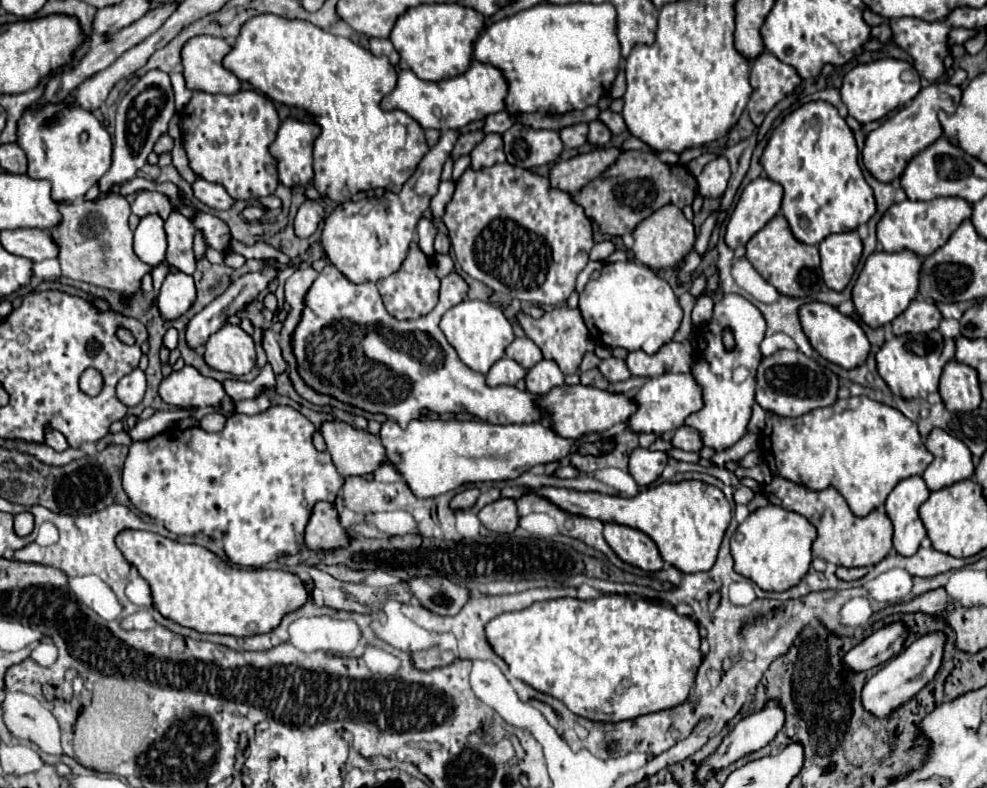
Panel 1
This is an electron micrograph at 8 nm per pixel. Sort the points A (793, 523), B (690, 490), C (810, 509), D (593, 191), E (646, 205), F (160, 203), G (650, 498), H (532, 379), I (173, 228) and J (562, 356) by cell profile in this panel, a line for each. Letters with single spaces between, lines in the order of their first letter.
A
B G
C
D E
F
H
I
J

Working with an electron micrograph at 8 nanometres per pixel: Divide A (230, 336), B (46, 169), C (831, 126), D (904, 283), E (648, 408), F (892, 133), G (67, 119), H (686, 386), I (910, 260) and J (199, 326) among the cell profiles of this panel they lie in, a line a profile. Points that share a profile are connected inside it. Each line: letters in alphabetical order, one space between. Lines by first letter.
A
B G
C
D I
E H
F
J

